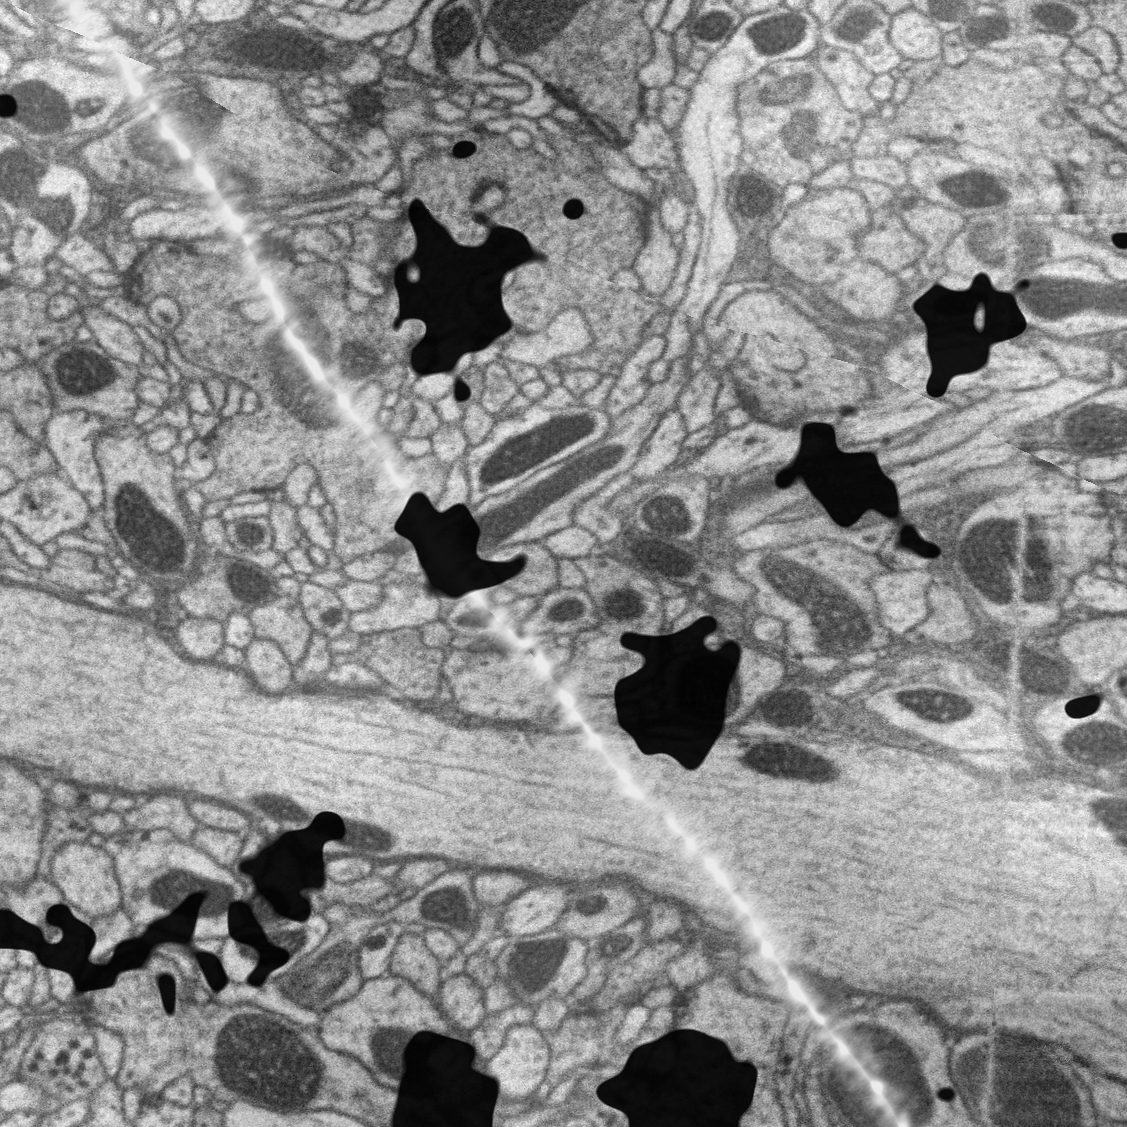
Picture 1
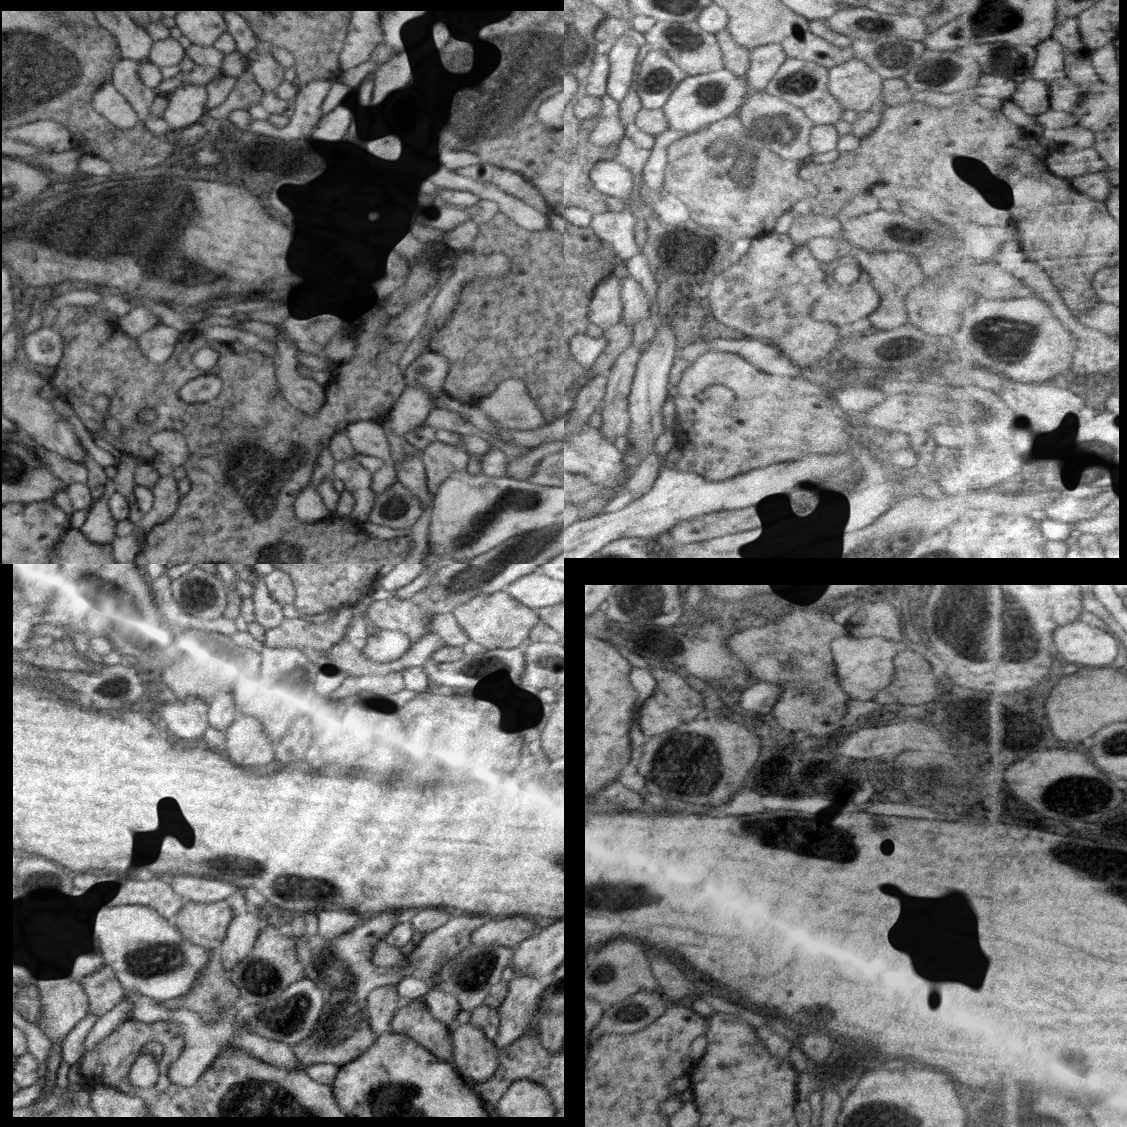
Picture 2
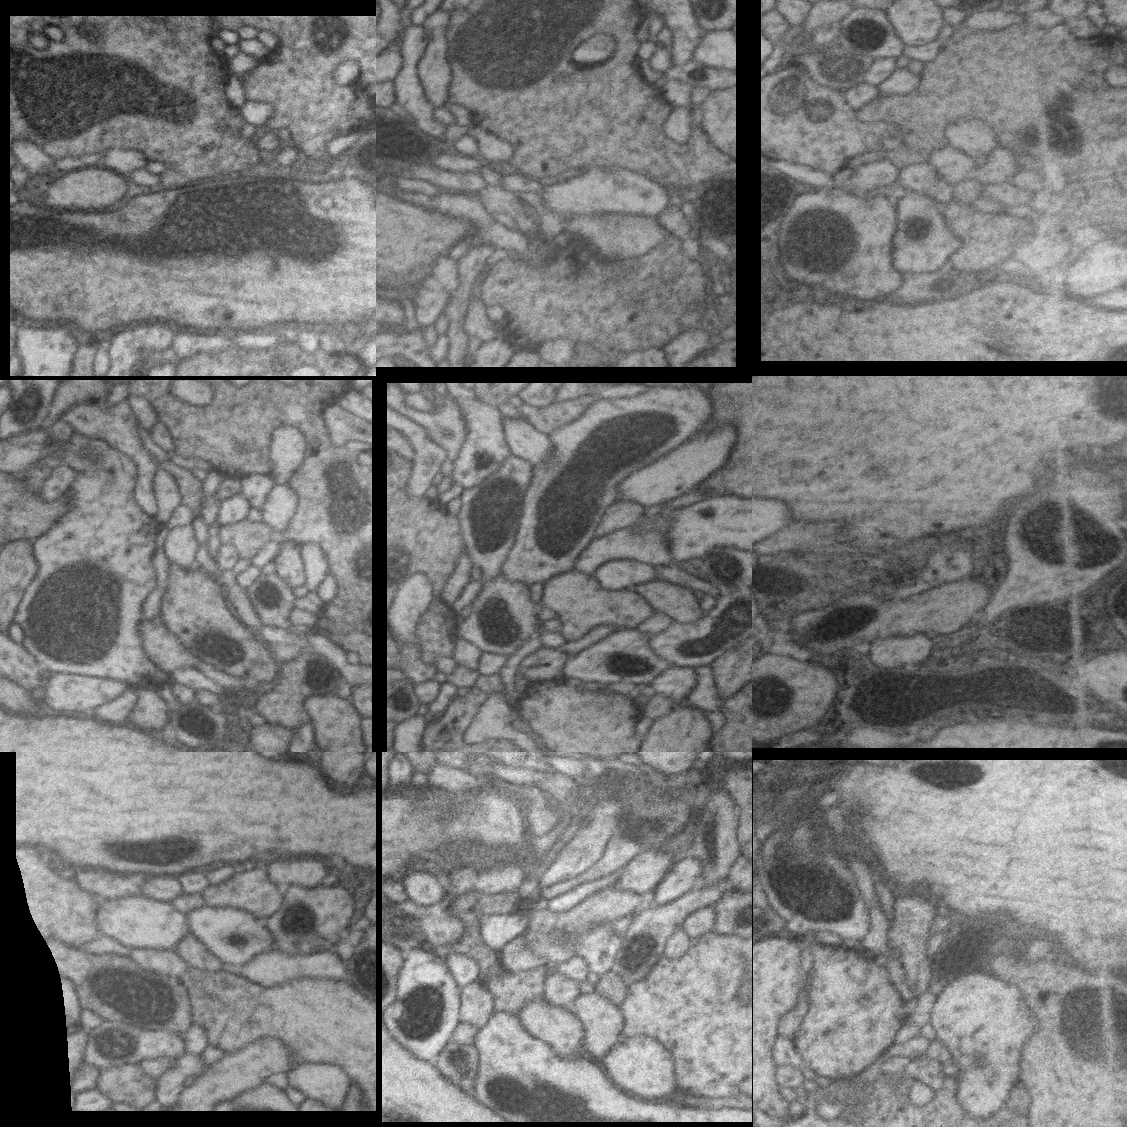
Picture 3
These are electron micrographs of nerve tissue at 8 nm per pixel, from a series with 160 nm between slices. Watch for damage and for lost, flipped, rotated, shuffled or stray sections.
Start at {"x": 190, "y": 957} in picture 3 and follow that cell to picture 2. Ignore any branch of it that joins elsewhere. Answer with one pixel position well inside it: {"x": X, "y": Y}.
{"x": 104, "y": 991}

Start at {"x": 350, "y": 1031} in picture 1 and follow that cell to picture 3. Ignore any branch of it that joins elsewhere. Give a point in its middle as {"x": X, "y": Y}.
{"x": 569, "y": 1102}

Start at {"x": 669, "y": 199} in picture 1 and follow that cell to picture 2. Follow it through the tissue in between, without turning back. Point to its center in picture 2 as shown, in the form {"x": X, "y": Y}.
{"x": 635, "y": 303}

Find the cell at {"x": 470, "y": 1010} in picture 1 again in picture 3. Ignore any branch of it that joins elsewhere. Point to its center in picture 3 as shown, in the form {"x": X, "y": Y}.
{"x": 602, "y": 1019}

